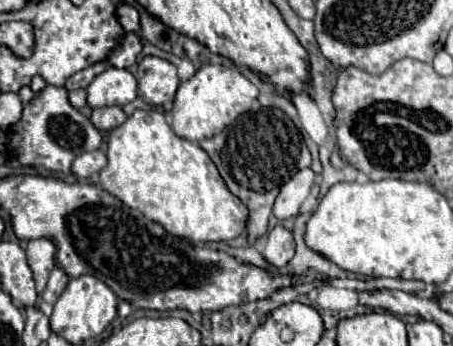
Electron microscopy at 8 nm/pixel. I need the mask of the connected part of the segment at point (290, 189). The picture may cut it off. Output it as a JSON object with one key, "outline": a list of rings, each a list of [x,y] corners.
{"outline":[[[304,168],[296,172],[282,188],[274,202],[274,216],[278,220],[286,220],[298,214],[302,202],[308,198],[310,188],[314,184],[314,172],[310,168]]]}

